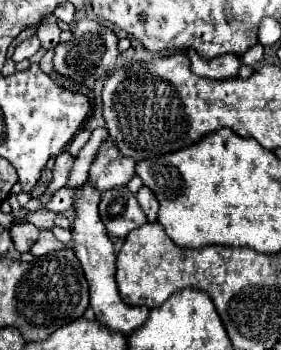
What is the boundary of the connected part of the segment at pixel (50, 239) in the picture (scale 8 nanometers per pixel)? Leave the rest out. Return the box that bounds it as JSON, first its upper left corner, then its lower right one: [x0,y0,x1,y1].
[30,229,68,257]

